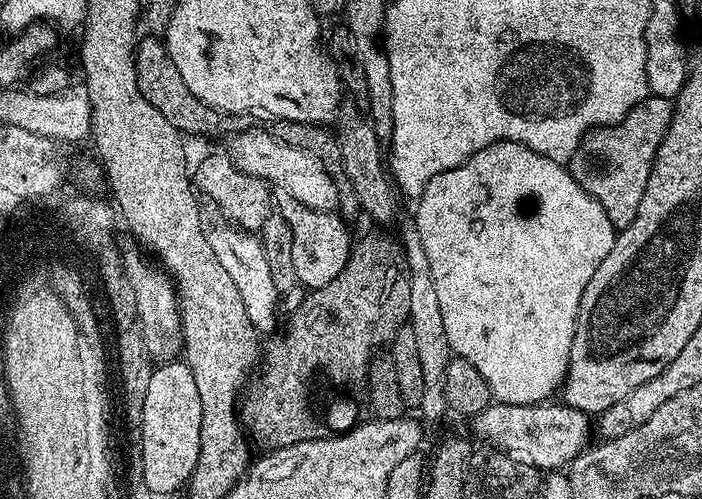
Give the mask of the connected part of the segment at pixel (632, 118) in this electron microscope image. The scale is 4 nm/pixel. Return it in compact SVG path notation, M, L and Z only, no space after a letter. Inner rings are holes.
M649 94L617 124L610 124L607 128L593 128L580 141L572 159L567 161L566 167L572 173L574 182L578 182L586 194L600 203L617 229L630 226L630 222L634 222L634 214L638 214L654 158L672 121L673 107L672 100Z

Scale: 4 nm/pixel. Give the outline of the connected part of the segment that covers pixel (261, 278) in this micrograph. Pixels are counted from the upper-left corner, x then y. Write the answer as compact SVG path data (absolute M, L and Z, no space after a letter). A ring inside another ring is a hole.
M220 222L217 228L209 227L207 234L218 262L222 262L222 267L226 270L226 274L230 274L234 286L238 286L242 306L246 306L246 318L250 318L257 333L275 333L276 312L278 313L282 294L274 286L274 278L270 278L270 265L266 263L266 250L262 250L259 235L246 232L243 228L237 228L227 222Z

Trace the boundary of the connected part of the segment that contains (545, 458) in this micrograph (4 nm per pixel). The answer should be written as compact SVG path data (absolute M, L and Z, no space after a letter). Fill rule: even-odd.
M493 402L474 418L476 432L481 441L522 460L539 470L560 470L589 447L589 413L569 408L563 402L541 402L539 404L502 404Z

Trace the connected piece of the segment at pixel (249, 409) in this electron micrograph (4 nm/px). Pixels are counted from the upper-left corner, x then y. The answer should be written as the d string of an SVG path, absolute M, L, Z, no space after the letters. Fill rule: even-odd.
M359 237L342 274L326 286L311 289L301 306L287 317L288 329L263 345L264 373L247 385L238 406L239 419L254 444L256 439L257 446L264 448L260 450L313 439L312 420L325 424L332 434L356 427L374 353L383 349L383 344L391 345L396 331L409 323L410 278L414 272L408 269L404 255L399 239ZM324 384L328 387L328 408L324 408L320 393Z

